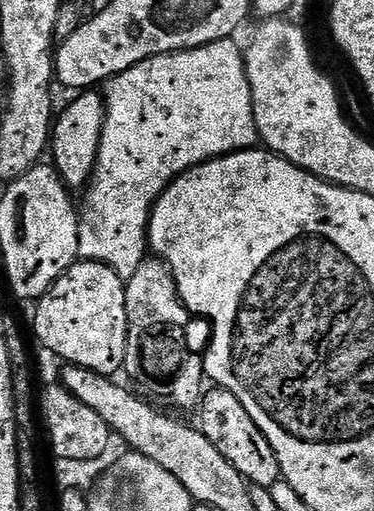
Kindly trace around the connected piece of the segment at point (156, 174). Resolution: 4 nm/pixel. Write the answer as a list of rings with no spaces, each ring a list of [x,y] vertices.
[[[232,38],[220,39],[214,43],[208,43],[202,47],[192,47],[186,51],[172,51],[166,55],[152,55],[147,61],[139,61],[131,69],[119,73],[114,79],[108,80],[103,87],[103,98],[105,100],[105,120],[99,145],[97,146],[97,163],[91,176],[91,182],[86,186],[85,211],[84,207],[80,225],[79,249],[77,250],[80,260],[95,260],[98,263],[106,264],[116,270],[119,277],[128,282],[142,261],[147,258],[148,227],[149,217],[154,204],[162,193],[180,175],[190,171],[193,167],[198,167],[200,163],[205,163],[209,159],[220,159],[222,155],[233,155],[237,151],[247,151],[258,146],[257,126],[255,125],[255,113],[253,112],[253,102],[251,101],[251,85],[247,81],[247,69],[245,68],[245,56],[242,48],[233,44]]]

